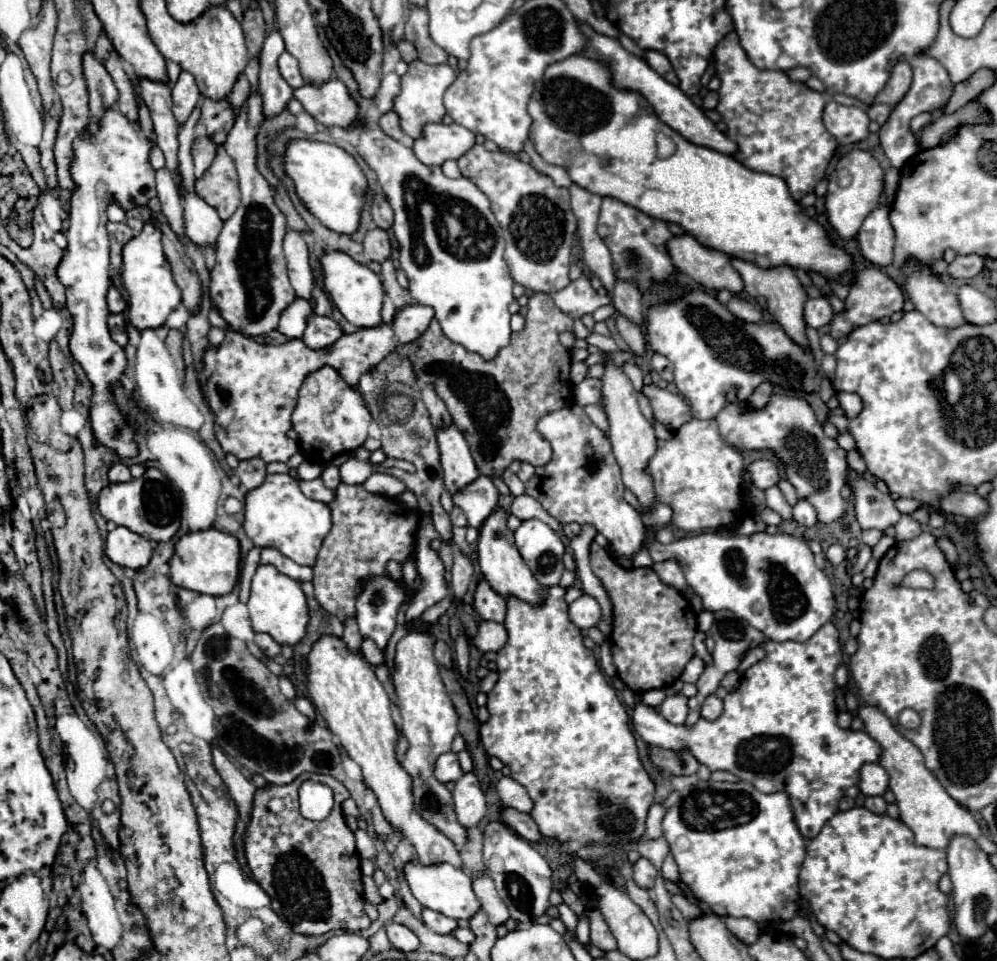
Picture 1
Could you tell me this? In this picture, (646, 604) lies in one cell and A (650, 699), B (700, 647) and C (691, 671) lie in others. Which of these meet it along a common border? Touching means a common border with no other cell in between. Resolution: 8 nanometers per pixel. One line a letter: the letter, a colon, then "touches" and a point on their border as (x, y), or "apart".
A: touches (651, 689)
B: touches (692, 643)
C: touches (686, 665)

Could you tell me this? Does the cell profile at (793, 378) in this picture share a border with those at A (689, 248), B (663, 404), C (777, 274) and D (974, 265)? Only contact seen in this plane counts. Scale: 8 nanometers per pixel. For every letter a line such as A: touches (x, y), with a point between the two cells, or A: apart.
A: touches (706, 290)
B: touches (687, 402)
C: touches (788, 335)
D: apart

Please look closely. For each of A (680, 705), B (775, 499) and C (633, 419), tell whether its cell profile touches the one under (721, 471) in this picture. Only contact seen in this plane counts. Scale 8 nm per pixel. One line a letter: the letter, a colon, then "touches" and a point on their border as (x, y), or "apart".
A: apart
B: apart
C: touches (650, 474)

